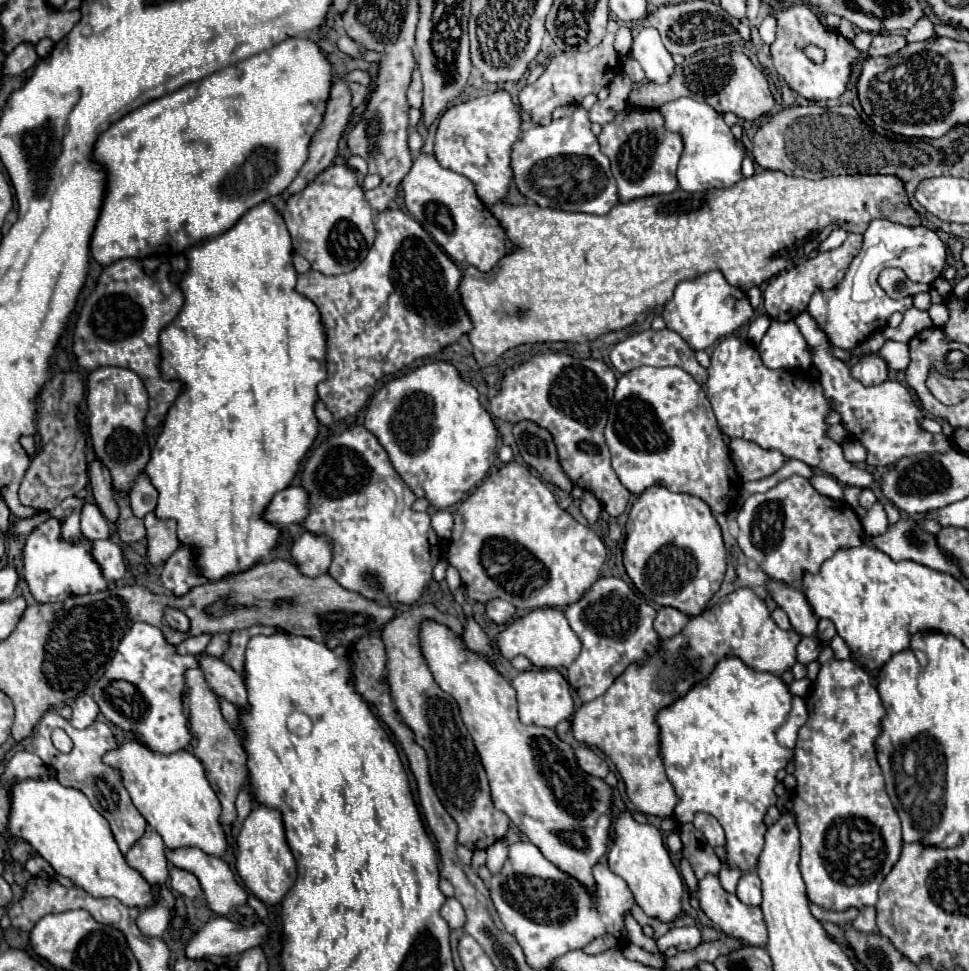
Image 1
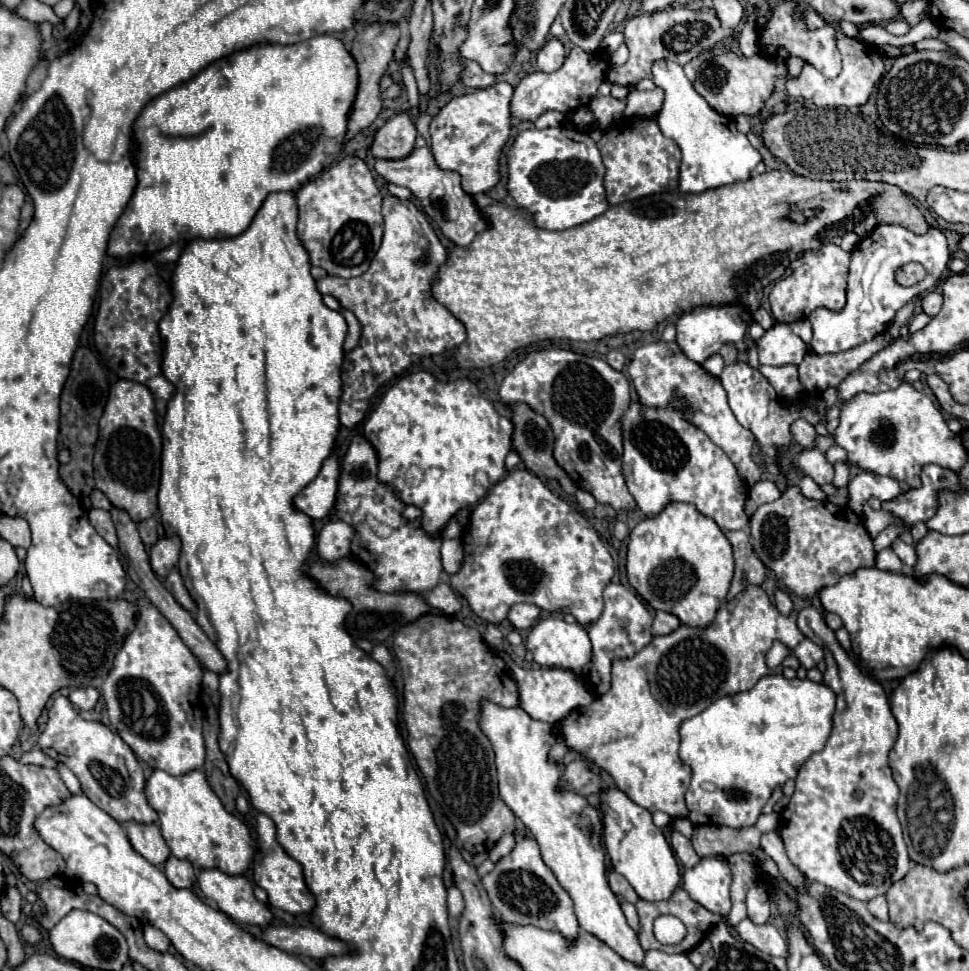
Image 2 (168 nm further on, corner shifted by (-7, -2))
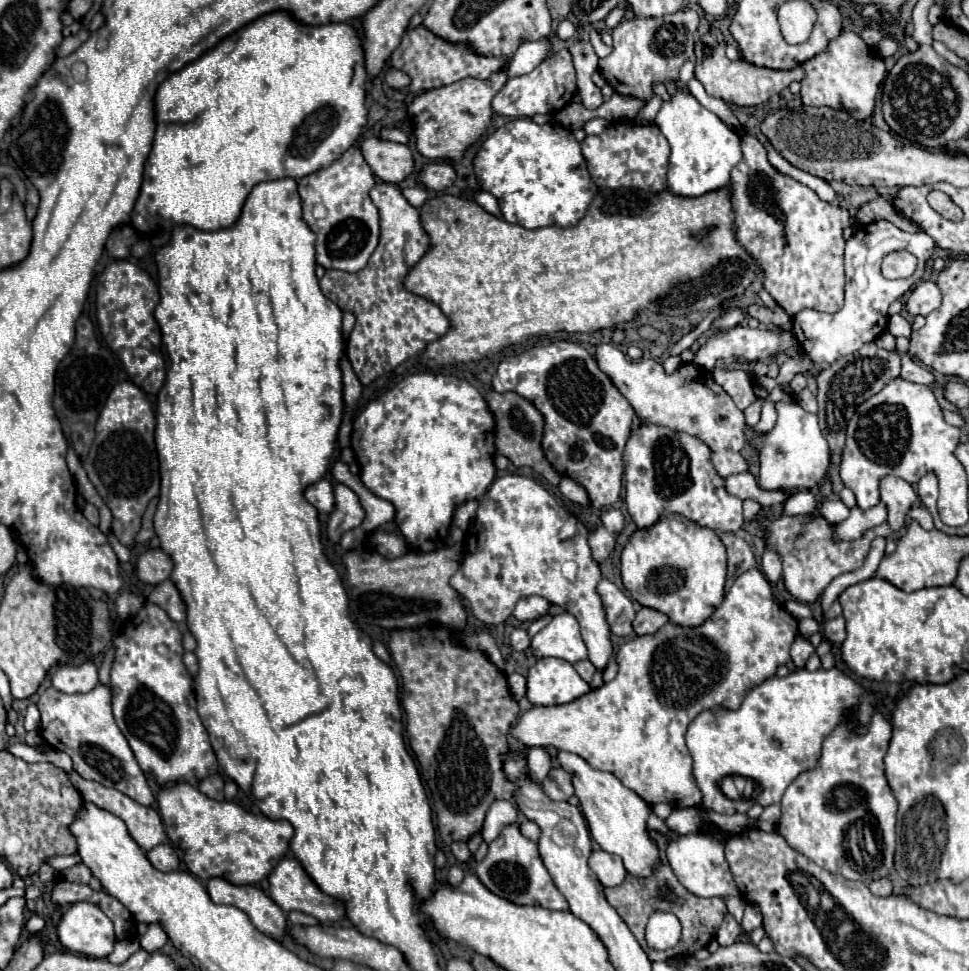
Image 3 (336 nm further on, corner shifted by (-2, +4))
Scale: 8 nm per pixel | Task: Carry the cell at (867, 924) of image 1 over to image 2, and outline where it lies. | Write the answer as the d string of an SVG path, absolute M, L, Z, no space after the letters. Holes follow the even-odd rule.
M877 895L875 899L871 899L871 901L867 903L867 907L869 907L869 911L871 911L877 919L881 919L881 921L887 921L887 919L889 919L889 915L887 915L887 899L885 899L885 895Z

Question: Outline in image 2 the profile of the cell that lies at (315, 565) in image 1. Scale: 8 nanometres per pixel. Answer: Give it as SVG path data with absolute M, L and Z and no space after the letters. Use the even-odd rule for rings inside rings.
M341 519L329 521L329 523L325 523L325 527L321 529L321 533L317 537L317 551L323 559L337 561L337 559L349 555L353 537L355 537L355 529L349 523L341 521Z

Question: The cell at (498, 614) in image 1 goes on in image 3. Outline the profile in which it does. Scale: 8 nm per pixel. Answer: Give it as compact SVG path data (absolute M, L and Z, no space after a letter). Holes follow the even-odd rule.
M532 595L532 597L524 597L516 603L516 609L514 609L514 617L522 623L532 623L536 621L538 617L546 615L548 613L548 607L550 603L544 599L544 597L538 597L538 595Z

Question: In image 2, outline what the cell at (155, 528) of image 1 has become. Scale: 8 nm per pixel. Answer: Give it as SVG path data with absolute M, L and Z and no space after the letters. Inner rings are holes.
M163 537L151 549L151 567L157 577L167 577L169 571L177 565L181 553L181 541L177 537Z

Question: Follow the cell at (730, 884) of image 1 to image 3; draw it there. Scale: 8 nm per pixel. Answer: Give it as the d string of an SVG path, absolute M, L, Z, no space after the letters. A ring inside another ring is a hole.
M726 913L724 921L722 921L720 929L718 929L716 941L718 941L720 945L732 945L736 939L740 939L740 933L742 933L742 929L740 929L740 925L736 923L736 919L734 919L730 913Z

